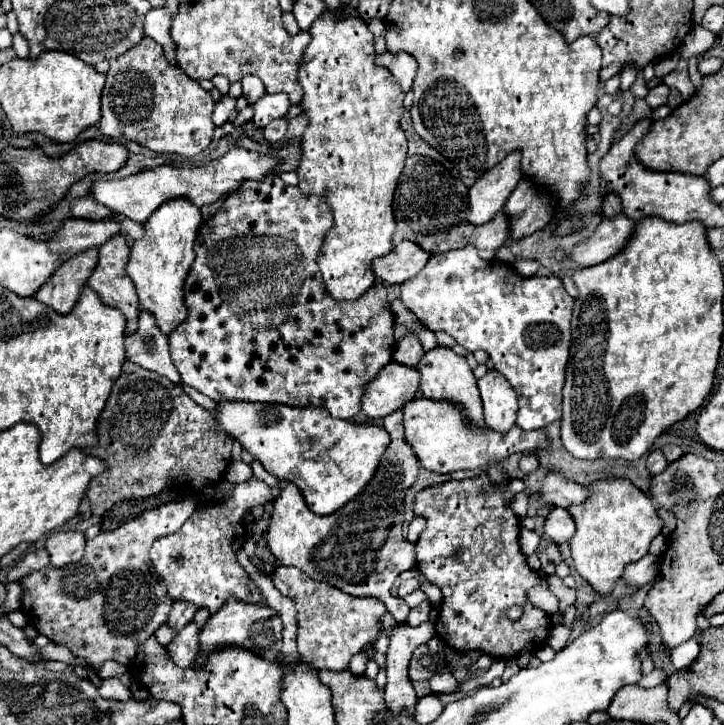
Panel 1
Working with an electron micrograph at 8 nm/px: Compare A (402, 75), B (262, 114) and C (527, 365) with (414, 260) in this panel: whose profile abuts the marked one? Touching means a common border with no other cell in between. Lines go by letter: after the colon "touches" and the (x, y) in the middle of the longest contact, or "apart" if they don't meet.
A: apart
B: apart
C: touches (418, 271)

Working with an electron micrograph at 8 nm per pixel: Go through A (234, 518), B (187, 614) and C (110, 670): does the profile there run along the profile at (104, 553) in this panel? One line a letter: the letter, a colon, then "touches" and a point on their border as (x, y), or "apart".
A: touches (159, 538)
B: touches (170, 611)
C: touches (113, 661)

